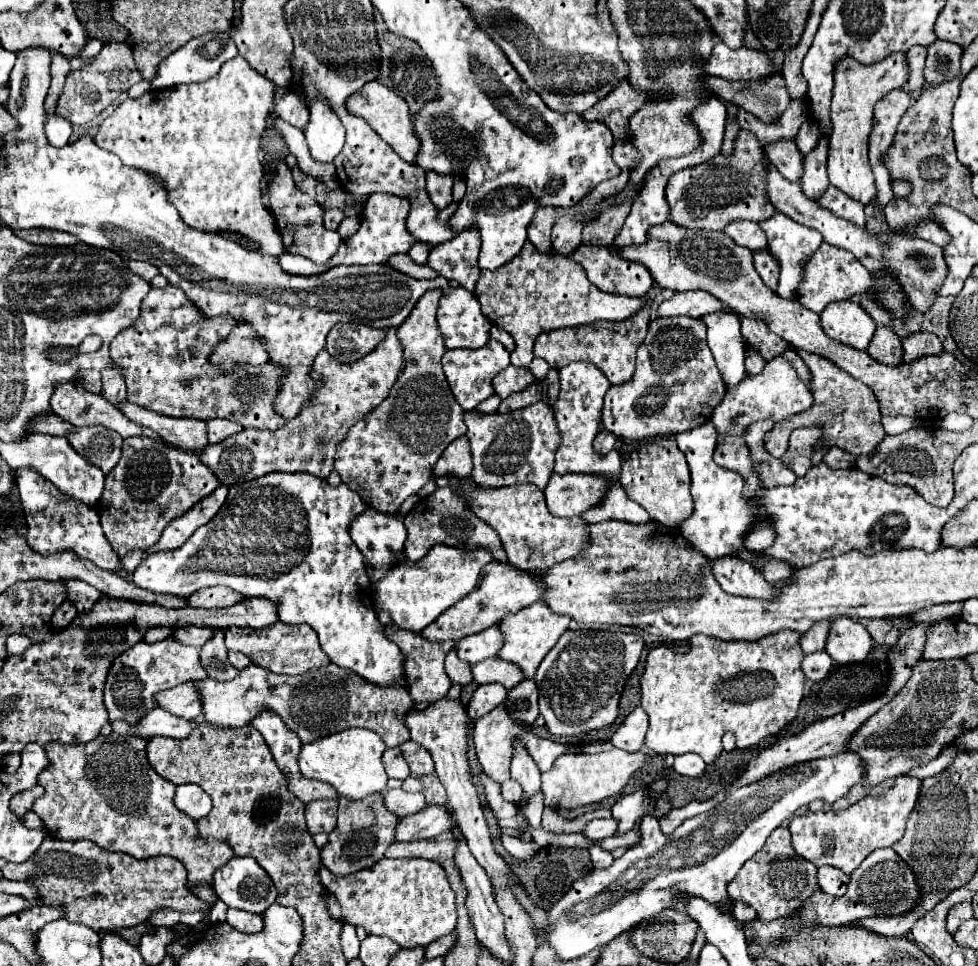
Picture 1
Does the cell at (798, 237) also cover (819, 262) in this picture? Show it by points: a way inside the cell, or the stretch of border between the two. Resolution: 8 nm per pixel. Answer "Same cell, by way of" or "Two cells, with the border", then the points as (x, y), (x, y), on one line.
Two cells, with the border (795, 298), (796, 289), (801, 281), (803, 266), (806, 264), (809, 256), (812, 256), (823, 242)

